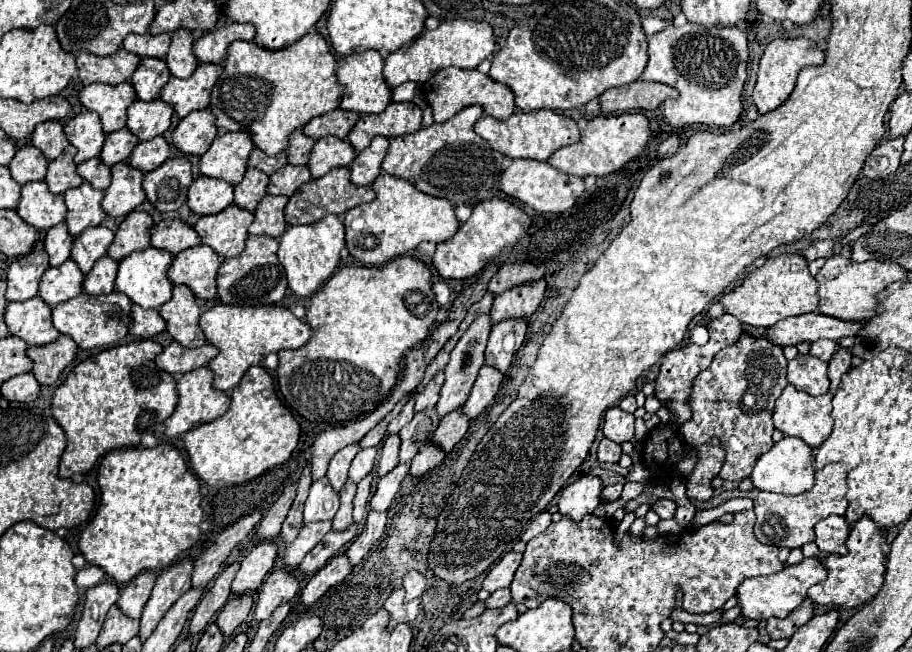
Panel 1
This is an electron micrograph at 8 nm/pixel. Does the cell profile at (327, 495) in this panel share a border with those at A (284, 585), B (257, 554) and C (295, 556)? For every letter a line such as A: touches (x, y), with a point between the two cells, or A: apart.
A: apart
B: apart
C: touches (318, 521)

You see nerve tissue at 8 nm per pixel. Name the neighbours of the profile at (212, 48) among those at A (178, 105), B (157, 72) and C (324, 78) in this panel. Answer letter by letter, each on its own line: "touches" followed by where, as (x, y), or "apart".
A: touches (212, 63)
B: apart
C: touches (231, 43)

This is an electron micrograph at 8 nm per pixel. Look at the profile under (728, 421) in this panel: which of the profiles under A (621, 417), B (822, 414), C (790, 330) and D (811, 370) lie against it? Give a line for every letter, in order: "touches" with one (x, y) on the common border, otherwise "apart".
A: apart
B: touches (774, 406)
C: touches (773, 342)
D: touches (786, 372)

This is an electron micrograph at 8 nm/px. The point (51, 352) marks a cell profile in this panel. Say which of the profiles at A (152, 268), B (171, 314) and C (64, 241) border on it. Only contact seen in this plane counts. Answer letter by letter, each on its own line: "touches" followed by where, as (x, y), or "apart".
A: apart
B: apart
C: apart

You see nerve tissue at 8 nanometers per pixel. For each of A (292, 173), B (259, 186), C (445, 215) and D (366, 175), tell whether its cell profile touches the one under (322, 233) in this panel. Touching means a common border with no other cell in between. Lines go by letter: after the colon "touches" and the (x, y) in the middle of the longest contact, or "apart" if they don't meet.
A: apart
B: apart
C: touches (345, 233)
D: apart

